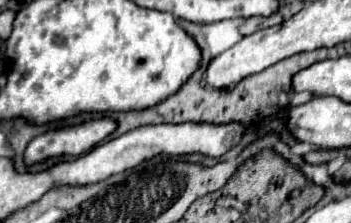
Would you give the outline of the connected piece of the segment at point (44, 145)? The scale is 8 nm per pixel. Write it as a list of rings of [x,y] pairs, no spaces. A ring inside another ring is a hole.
[[[111,116],[89,118],[79,124],[61,126],[55,130],[47,130],[35,136],[23,154],[25,166],[33,166],[35,162],[47,162],[59,156],[81,156],[87,150],[95,148],[109,134],[117,130],[117,122]]]

